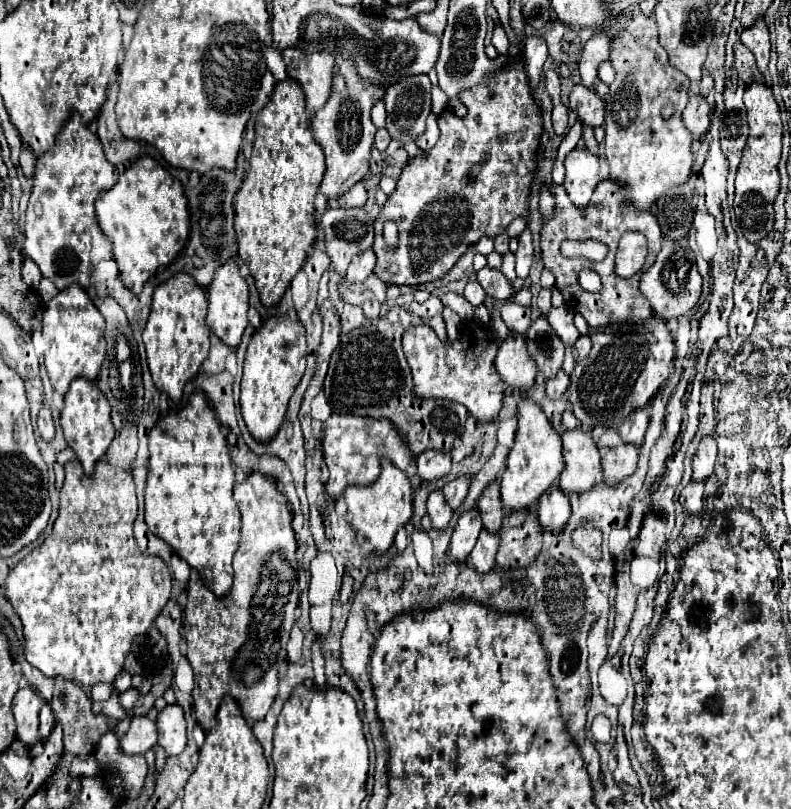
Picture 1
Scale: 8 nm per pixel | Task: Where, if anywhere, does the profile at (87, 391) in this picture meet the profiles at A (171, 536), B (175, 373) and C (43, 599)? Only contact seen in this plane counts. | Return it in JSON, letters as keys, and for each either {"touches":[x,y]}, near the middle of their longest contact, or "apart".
{"A":"apart","B":"apart","C":{"touches":[84,470]}}

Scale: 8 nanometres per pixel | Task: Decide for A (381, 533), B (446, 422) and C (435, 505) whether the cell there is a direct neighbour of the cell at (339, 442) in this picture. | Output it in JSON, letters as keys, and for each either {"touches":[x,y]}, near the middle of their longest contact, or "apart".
{"A":{"touches":[379,474]},"B":{"touches":[383,418]},"C":"apart"}

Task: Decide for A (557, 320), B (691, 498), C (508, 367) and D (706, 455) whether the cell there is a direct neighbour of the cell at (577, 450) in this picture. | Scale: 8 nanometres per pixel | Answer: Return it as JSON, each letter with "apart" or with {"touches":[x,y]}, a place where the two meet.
{"A":"apart","B":"apart","C":"apart","D":"apart"}

